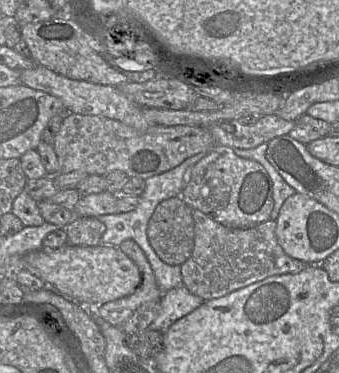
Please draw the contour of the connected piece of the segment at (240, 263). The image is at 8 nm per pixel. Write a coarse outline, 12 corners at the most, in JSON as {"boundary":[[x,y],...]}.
{"boundary":[[199,210],[180,268],[204,301],[308,266],[276,221],[229,228]]}

